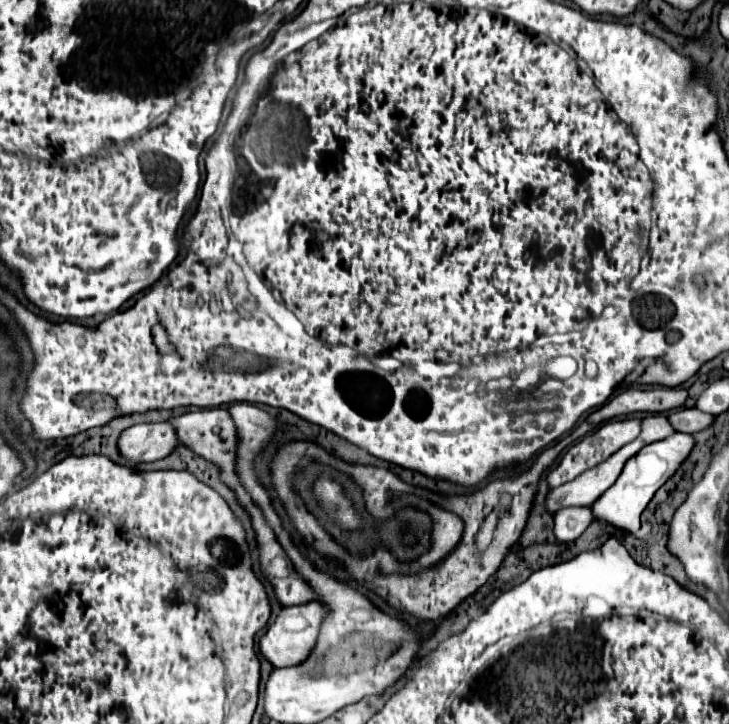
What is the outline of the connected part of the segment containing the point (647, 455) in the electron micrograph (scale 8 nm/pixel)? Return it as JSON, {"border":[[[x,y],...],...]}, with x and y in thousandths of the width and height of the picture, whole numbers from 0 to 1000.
{"border":[[[923,598],[920,604],[893,612],[888,617],[882,617],[871,631],[866,631],[857,645],[855,653],[849,656],[846,667],[827,681],[827,686],[822,686],[822,692],[816,692],[816,698],[811,698],[813,709],[819,717],[827,717],[849,731],[857,731],[863,736],[877,733],[877,714],[882,709],[882,703],[888,700],[888,695],[896,689],[898,678],[926,656],[926,651],[931,648],[931,642],[945,631],[948,620],[953,615],[951,601],[945,598]]]}

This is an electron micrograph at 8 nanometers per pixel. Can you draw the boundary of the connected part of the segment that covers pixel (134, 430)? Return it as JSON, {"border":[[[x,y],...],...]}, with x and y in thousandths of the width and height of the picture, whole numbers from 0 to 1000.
{"border":[[[226,584],[182,587],[163,604],[163,623],[180,637],[215,637],[237,626],[246,615],[240,590]]]}

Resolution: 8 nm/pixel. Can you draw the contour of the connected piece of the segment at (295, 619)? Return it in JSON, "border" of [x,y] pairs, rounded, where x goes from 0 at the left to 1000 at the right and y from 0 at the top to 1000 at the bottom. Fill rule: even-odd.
{"border":[[[427,830],[421,836],[388,838],[388,844],[380,849],[377,860],[369,866],[369,872],[361,877],[361,883],[355,888],[358,902],[374,916],[374,921],[399,921],[399,919],[416,916],[427,905],[427,896],[432,896],[438,863],[440,863],[443,852],[449,852],[449,847],[451,847],[449,836],[440,836],[438,830]]]}

